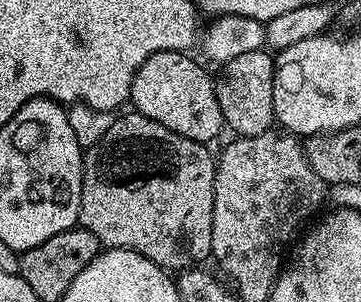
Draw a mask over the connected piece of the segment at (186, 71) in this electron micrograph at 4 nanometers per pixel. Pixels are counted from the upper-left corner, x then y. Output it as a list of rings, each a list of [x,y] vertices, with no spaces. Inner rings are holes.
[[[160,51],[144,59],[132,79],[129,104],[133,112],[168,127],[168,131],[176,131],[176,135],[184,135],[184,139],[210,143],[224,129],[220,103],[216,99],[215,78],[190,56],[186,51]]]

